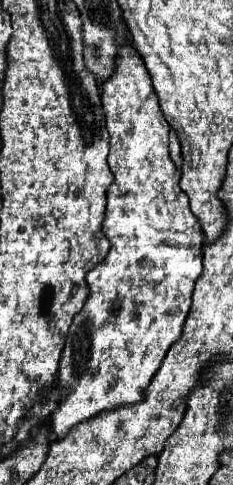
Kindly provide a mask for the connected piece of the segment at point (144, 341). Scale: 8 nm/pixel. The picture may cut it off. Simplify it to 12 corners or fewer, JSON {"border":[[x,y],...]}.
{"border":[[133,45],[101,85],[101,227],[57,435],[139,403],[181,337],[205,235]]}

